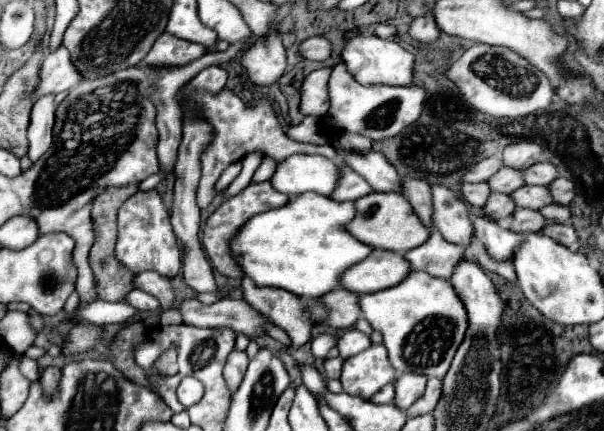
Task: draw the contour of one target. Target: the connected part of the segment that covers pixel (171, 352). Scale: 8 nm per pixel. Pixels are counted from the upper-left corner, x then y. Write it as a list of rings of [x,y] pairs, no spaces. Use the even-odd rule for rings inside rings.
[[[168,349],[166,355],[162,355],[156,363],[154,363],[154,369],[160,373],[160,375],[176,375],[178,373],[178,363],[176,363],[176,349]]]

